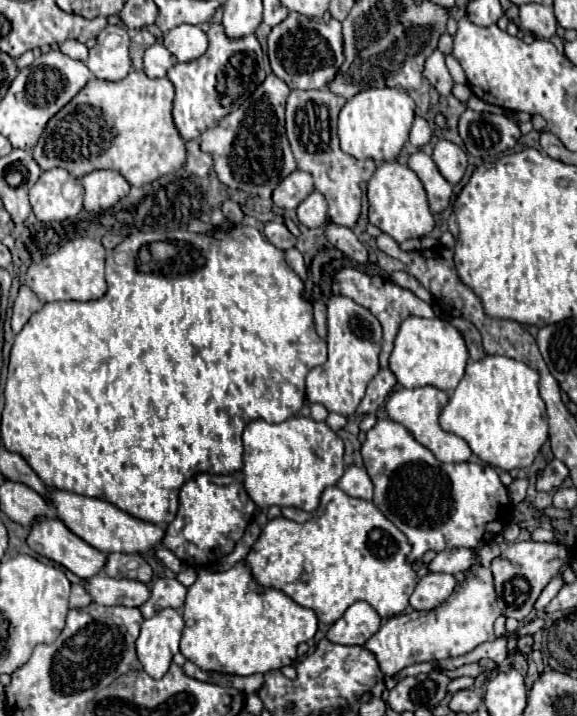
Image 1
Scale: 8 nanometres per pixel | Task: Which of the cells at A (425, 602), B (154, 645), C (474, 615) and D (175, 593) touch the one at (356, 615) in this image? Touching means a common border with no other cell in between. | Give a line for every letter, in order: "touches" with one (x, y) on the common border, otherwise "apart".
A: apart
B: apart
C: touches (372, 634)
D: apart

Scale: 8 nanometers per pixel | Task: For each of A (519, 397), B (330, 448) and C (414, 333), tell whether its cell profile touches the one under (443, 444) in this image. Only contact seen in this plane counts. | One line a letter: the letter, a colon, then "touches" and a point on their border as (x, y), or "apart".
A: touches (452, 431)
B: apart
C: touches (425, 385)

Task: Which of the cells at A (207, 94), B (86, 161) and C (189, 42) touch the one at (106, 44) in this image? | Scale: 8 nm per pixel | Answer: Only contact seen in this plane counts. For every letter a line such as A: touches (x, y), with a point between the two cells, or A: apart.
A: apart
B: touches (112, 81)
C: apart

